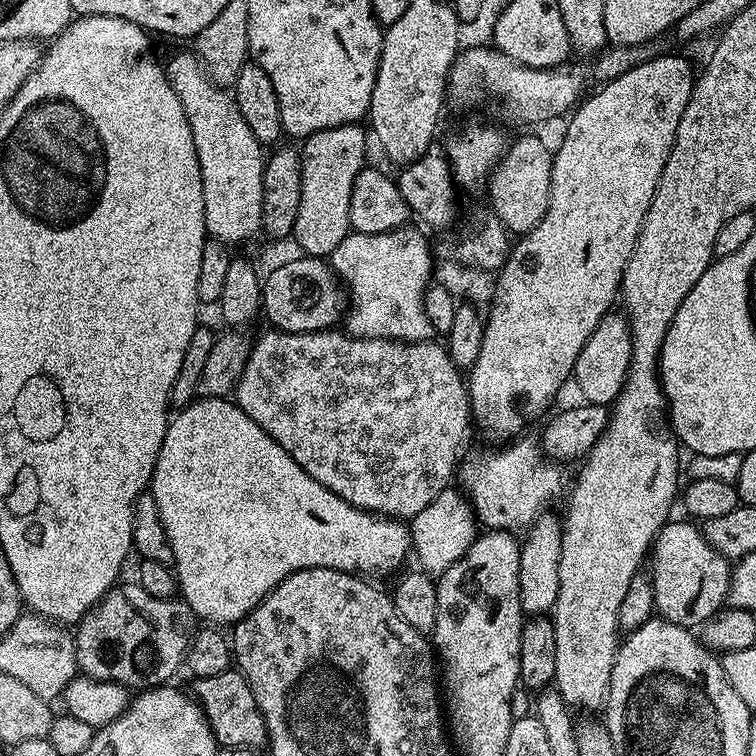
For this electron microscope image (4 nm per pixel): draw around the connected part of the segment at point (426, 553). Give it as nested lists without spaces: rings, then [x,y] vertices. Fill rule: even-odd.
[[[449,486],[446,490],[442,490],[442,494],[438,494],[438,498],[434,498],[434,502],[430,502],[430,506],[426,506],[426,510],[422,510],[417,516],[411,517],[410,531],[414,560],[416,556],[417,562],[420,563],[417,564],[419,571],[426,572],[433,578],[439,578],[470,550],[471,544],[478,537],[478,521],[471,503],[455,487]]]

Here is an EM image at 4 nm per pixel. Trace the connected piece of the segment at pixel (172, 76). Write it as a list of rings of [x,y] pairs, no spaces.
[[[191,51],[188,52],[176,52],[166,60],[168,82],[174,94],[178,94],[178,102],[182,102],[182,110],[186,110],[190,134],[194,134],[194,150],[198,154],[198,166],[202,174],[205,233],[211,239],[222,240],[229,246],[235,246],[239,240],[248,240],[255,232],[261,231],[262,178],[266,152],[258,138],[254,138],[250,126],[246,126],[246,118],[242,118],[242,110],[238,110],[233,93],[215,84],[199,59]]]

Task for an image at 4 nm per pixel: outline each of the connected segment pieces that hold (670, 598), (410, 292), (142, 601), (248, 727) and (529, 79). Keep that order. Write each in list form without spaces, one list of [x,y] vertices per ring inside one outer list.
[[[669,519],[652,541],[650,575],[655,611],[663,619],[692,630],[725,607],[733,565],[706,542],[703,531],[695,523],[684,520]]]
[[[405,226],[396,228],[393,232],[379,232],[378,234],[349,231],[348,236],[342,238],[342,242],[338,242],[338,246],[333,250],[330,257],[332,270],[350,293],[350,311],[346,316],[346,324],[348,320],[346,331],[349,336],[405,340],[406,342],[433,339],[430,318],[426,318],[424,313],[424,291],[428,289],[433,279],[432,252],[428,249],[427,238],[419,232],[421,229],[412,227]]]
[[[139,583],[123,584],[107,592],[79,621],[74,632],[78,669],[85,676],[123,684],[129,690],[147,690],[167,685],[171,681],[168,679],[185,663],[192,637],[198,631],[198,618],[183,598],[154,598],[154,594],[146,594]]]
[[[229,670],[214,678],[196,678],[190,692],[206,714],[210,730],[220,748],[263,749],[268,742],[268,731],[262,710],[254,698],[248,679],[238,670]]]
[[[494,46],[487,47],[465,47],[456,53],[446,89],[451,99],[453,96],[454,99],[468,104],[471,100],[489,96],[496,100],[506,119],[517,120],[520,124],[540,124],[543,120],[554,119],[555,116],[567,117],[589,91],[588,68],[584,64],[564,64],[561,68],[530,68],[514,62]]]

